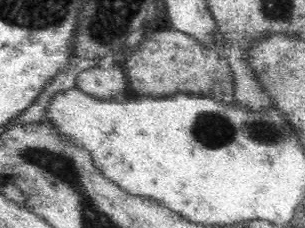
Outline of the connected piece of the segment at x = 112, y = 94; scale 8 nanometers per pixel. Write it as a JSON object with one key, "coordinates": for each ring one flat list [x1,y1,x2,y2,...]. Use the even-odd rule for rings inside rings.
{"coordinates":[[113,65,108,70,98,66,90,67,76,76,76,87,93,98,127,102,125,90,128,80,125,78,119,66]]}

